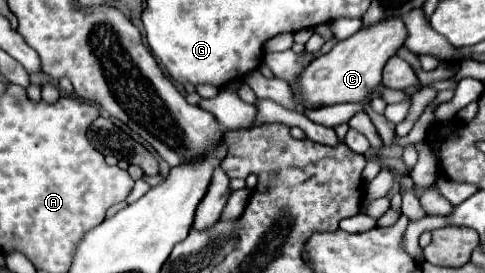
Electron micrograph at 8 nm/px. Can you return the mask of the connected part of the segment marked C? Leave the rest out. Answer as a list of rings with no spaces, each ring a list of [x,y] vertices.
[[[393,16],[389,20],[381,20],[371,26],[365,26],[353,36],[349,36],[347,40],[337,42],[329,54],[315,58],[305,68],[305,74],[301,76],[303,98],[297,98],[297,102],[301,104],[301,108],[321,108],[321,106],[333,106],[333,104],[343,104],[343,102],[363,102],[365,112],[371,116],[383,142],[387,146],[395,144],[395,124],[391,124],[385,116],[375,114],[367,102],[367,96],[381,82],[383,66],[387,64],[391,56],[397,54],[405,38],[407,38],[407,28],[405,28],[403,18]]]

